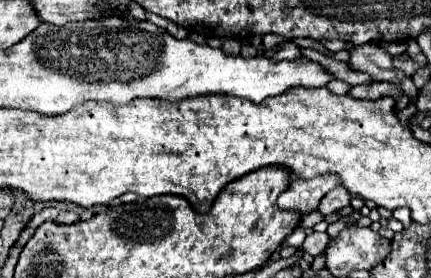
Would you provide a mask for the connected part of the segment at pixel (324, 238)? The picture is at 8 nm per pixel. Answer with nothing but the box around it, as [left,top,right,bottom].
[302,232,330,256]

